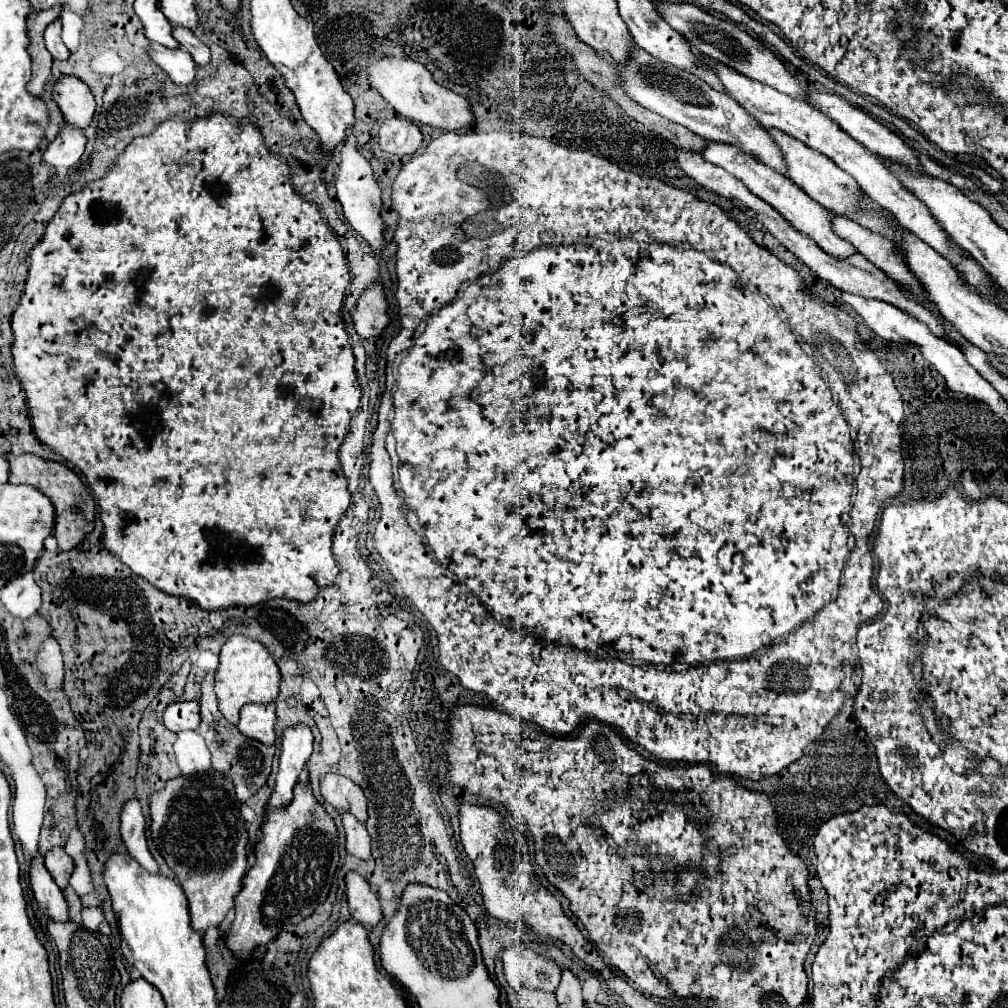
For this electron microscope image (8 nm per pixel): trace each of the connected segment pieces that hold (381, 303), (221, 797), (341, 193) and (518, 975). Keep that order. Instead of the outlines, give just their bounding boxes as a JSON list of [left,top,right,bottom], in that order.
[[352,285,390,339],[150,773,248,933],[336,131,386,253],[502,943,560,993]]

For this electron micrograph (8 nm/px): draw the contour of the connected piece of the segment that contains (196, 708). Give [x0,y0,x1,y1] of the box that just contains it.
[164,701,200,733]

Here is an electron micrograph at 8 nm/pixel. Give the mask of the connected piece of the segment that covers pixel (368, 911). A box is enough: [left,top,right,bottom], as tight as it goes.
[346,871,382,929]

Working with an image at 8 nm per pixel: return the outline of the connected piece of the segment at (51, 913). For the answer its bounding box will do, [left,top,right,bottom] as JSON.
[30,853,68,921]

